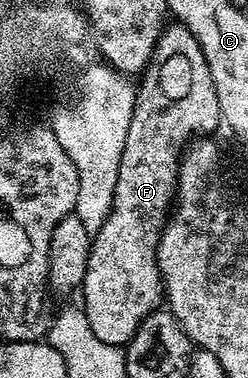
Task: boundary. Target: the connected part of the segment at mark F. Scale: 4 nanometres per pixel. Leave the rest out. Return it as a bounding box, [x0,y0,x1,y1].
[81,22,221,346]

